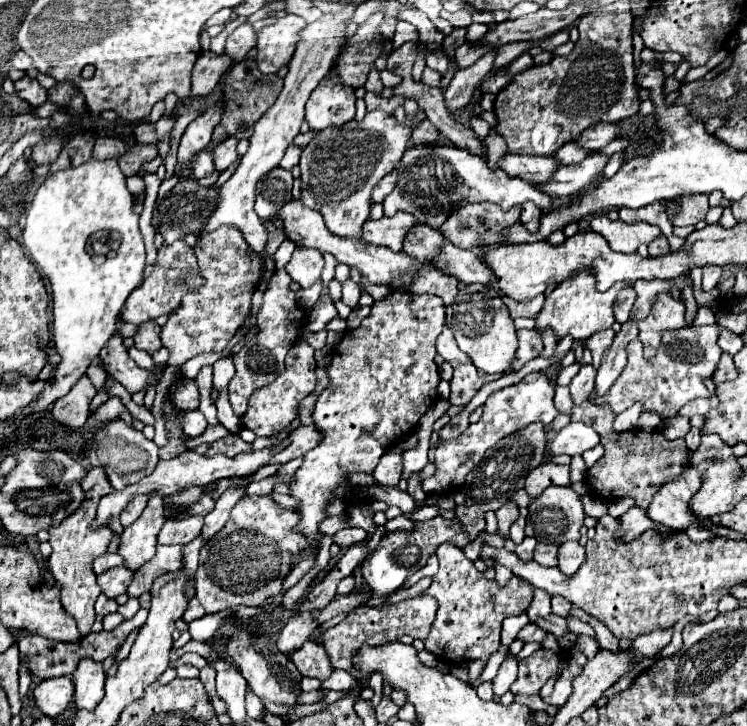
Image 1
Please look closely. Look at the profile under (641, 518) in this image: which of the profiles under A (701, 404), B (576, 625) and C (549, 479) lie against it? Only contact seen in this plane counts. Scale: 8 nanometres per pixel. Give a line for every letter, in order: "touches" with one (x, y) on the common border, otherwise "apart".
A: apart
B: apart
C: apart

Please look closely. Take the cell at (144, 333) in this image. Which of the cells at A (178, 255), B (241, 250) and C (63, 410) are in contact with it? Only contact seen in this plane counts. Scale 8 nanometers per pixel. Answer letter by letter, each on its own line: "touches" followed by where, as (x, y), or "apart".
A: touches (146, 321)
B: touches (160, 337)
C: apart

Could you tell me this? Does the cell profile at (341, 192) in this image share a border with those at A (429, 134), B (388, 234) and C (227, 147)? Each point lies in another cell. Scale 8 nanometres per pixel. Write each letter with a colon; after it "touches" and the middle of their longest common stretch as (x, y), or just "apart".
A: touches (410, 136)
B: touches (362, 226)
C: apart

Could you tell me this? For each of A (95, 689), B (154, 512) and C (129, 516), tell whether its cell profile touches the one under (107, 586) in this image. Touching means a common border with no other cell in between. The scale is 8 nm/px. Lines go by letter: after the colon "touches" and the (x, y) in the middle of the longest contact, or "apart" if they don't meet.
A: apart
B: touches (128, 568)
C: apart

